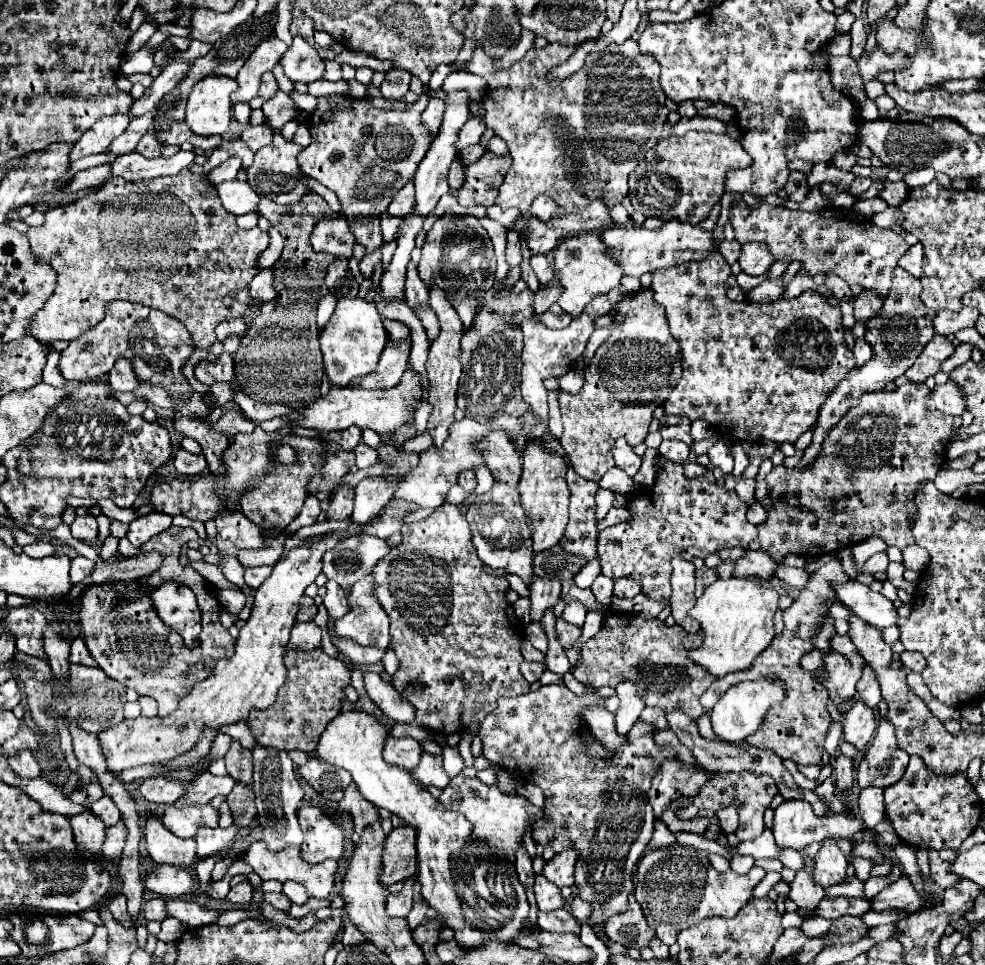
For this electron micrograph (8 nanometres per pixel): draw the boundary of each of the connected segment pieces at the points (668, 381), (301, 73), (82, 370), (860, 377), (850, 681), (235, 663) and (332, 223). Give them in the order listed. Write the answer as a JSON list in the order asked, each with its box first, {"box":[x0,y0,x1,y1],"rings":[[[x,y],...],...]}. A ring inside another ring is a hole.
[{"box":[560,290,682,480],"rings":[[[640,290],[622,296],[622,300],[616,306],[616,314],[624,316],[624,322],[612,330],[612,334],[604,340],[604,344],[596,350],[592,362],[584,370],[584,386],[580,392],[560,392],[560,412],[564,422],[564,434],[560,436],[560,444],[566,450],[566,456],[576,470],[586,480],[600,480],[606,470],[614,466],[610,448],[616,442],[616,438],[624,436],[630,446],[638,446],[644,442],[648,424],[652,422],[654,410],[668,398],[670,390],[678,384],[682,378],[682,360],[680,360],[680,348],[678,342],[672,338],[668,330],[668,322],[664,316],[664,308],[656,304],[652,290]]]},{"box":[278,36,324,82],"rings":[[[296,36],[292,46],[278,60],[284,74],[294,82],[314,82],[322,78],[324,62],[318,58],[316,48],[312,48],[304,38]]]},{"box":[60,300,194,402],"rings":[[[116,300],[106,304],[106,316],[92,330],[72,340],[70,346],[60,356],[60,370],[66,380],[74,382],[96,382],[102,380],[118,358],[132,362],[134,374],[140,382],[164,388],[172,400],[184,402],[192,396],[192,386],[184,376],[184,364],[194,352],[194,342],[188,330],[176,322],[172,316],[146,308],[142,304],[132,304],[126,300]]]},{"box":[798,266,936,466],"rings":[[[896,266],[894,268],[894,276],[892,276],[892,288],[888,298],[884,300],[884,306],[880,310],[878,316],[874,316],[868,324],[866,324],[866,336],[864,340],[870,342],[874,356],[870,362],[866,362],[864,366],[852,368],[852,374],[848,374],[848,378],[844,378],[828,396],[828,400],[824,402],[822,410],[820,410],[820,418],[818,418],[818,426],[814,430],[814,438],[812,438],[812,446],[806,448],[804,458],[800,460],[798,466],[808,466],[808,462],[812,462],[812,458],[816,458],[816,454],[820,452],[820,444],[824,442],[824,434],[836,426],[836,422],[840,422],[840,418],[852,408],[860,404],[860,396],[864,392],[878,392],[884,390],[884,386],[892,380],[896,380],[898,376],[904,374],[904,370],[908,370],[912,366],[912,362],[916,360],[916,354],[920,354],[920,350],[926,346],[928,340],[932,340],[934,330],[932,330],[932,318],[936,316],[934,310],[926,308],[922,298],[922,286],[920,280],[916,280],[912,274],[908,274],[904,268]]]},{"box":[818,634,866,708],"rings":[[[836,634],[836,638],[832,638],[832,654],[824,656],[824,670],[820,670],[818,680],[826,686],[836,708],[854,698],[864,664],[866,662],[856,646],[852,646],[850,636]]]},{"box":[98,524,360,772],"rings":[[[352,524],[348,532],[330,532],[318,538],[316,542],[302,542],[300,546],[292,548],[288,556],[282,558],[272,568],[272,576],[256,590],[252,614],[248,622],[240,628],[234,656],[230,660],[216,662],[212,676],[200,682],[192,690],[192,694],[184,698],[176,714],[170,714],[166,718],[138,716],[134,720],[124,720],[112,730],[104,730],[104,734],[98,734],[102,752],[108,762],[108,770],[122,772],[126,768],[134,768],[142,764],[158,764],[164,760],[172,760],[192,750],[204,738],[206,728],[220,732],[220,728],[226,724],[248,722],[248,716],[254,710],[260,712],[270,708],[276,702],[278,688],[288,678],[284,656],[286,656],[286,644],[290,640],[290,630],[296,622],[298,602],[306,586],[310,586],[316,580],[316,576],[322,572],[324,552],[336,546],[342,538],[354,534],[360,534],[360,530],[356,530],[356,524]]]},{"box":[310,214,356,258],"rings":[[[342,214],[338,216],[324,216],[322,220],[316,222],[310,244],[316,252],[328,252],[334,254],[336,258],[350,258],[352,248],[356,240],[352,238],[352,232],[348,230],[348,222]]]}]

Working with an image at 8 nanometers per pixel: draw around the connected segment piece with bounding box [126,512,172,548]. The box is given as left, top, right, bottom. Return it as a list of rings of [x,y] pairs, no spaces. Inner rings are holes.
[[[150,512],[146,516],[140,516],[136,520],[130,522],[128,526],[128,540],[140,548],[144,542],[148,542],[152,536],[160,534],[162,530],[166,530],[172,524],[172,516],[168,514],[160,514],[160,512]]]

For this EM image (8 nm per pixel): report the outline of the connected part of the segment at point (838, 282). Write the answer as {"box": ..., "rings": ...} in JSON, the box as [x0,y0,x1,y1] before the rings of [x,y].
{"box":[824,272,852,300],"rings":[[[832,272],[824,274],[824,286],[826,286],[826,288],[832,292],[832,296],[836,296],[838,300],[850,300],[850,298],[852,298],[850,286],[848,286],[842,278],[838,278],[836,274],[832,274]]]}

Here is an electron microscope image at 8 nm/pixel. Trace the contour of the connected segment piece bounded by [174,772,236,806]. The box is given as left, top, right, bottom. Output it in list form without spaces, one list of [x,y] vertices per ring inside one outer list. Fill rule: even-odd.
[[[204,772],[196,776],[194,784],[188,788],[186,796],[180,798],[174,806],[188,806],[188,804],[208,804],[218,794],[228,794],[234,788],[232,776],[214,776],[210,772]]]

